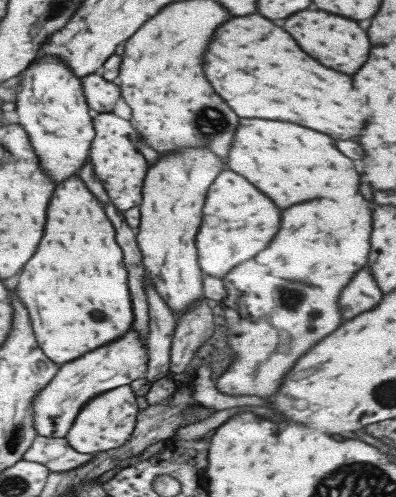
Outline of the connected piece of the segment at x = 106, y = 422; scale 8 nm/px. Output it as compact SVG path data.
M129 385L103 391L101 394L91 398L90 401L83 403L64 438L75 452L88 457L101 451L117 448L133 432L138 411L136 396L133 395Z

